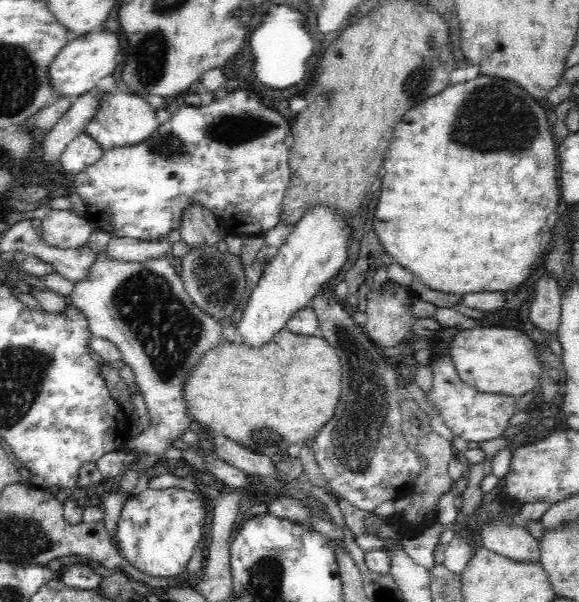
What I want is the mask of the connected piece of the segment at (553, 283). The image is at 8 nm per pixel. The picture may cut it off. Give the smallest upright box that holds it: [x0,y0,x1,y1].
[531,276,561,332]

